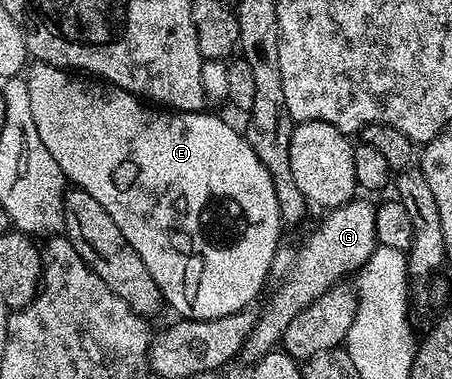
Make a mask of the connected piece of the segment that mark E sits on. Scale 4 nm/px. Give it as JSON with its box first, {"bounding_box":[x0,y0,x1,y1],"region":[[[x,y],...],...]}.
{"bounding_box":[28,63,284,321],"region":[[[34,63],[29,66],[28,96],[32,98],[32,115],[36,118],[36,131],[40,131],[40,139],[44,147],[48,147],[48,155],[56,159],[60,171],[65,175],[71,186],[88,191],[108,215],[120,227],[124,239],[138,252],[144,267],[156,279],[158,289],[162,292],[167,306],[178,312],[177,316],[192,321],[221,321],[223,317],[232,317],[243,312],[245,305],[250,305],[258,297],[258,292],[266,285],[266,276],[274,265],[274,256],[278,253],[278,244],[282,241],[284,222],[280,209],[280,199],[276,195],[276,187],[268,167],[260,161],[249,140],[242,137],[222,117],[217,117],[211,111],[200,113],[180,113],[167,111],[162,107],[155,107],[135,94],[118,89],[115,85],[103,83],[98,79],[87,79],[82,75],[75,75],[69,69],[58,69],[54,65]]]}

